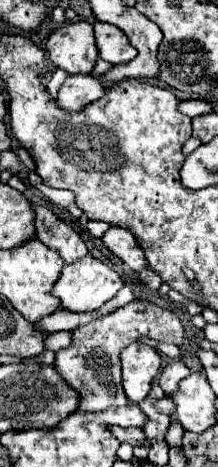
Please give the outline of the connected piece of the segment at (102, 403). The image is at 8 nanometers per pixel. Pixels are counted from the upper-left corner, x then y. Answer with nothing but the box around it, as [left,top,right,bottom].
[55,301,183,411]

